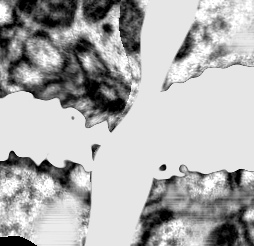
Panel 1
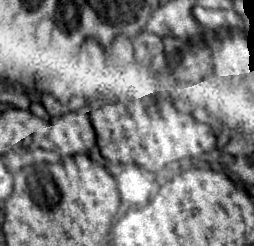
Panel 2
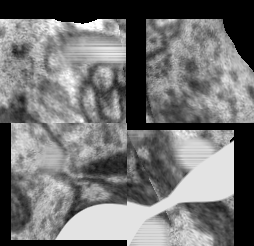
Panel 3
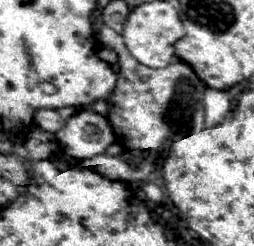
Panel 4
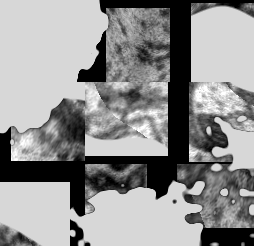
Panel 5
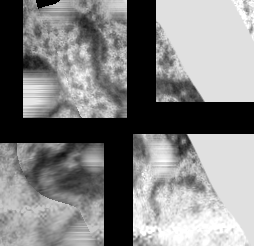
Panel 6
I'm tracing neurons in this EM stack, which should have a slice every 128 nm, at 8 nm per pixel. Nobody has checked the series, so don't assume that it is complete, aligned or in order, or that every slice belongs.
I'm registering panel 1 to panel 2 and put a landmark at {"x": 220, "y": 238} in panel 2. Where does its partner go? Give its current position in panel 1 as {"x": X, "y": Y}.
{"x": 4, "y": 226}

